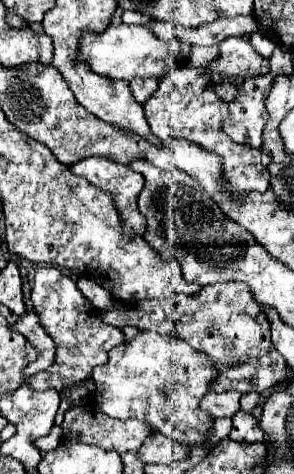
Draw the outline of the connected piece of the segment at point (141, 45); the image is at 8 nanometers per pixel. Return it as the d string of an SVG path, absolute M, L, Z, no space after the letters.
M108 26L102 34L96 34L94 30L84 30L80 36L80 54L78 62L84 62L90 66L92 72L116 80L132 80L136 76L140 78L162 78L170 66L166 64L168 58L168 44L160 38L156 38L146 26Z

